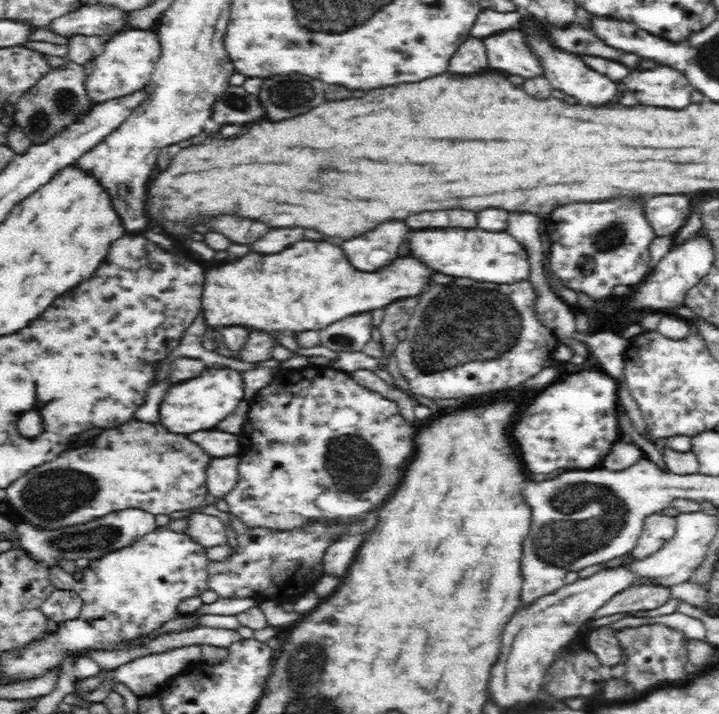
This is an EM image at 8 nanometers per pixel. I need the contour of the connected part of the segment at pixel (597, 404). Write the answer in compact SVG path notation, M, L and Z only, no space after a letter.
M577 372L568 376L564 382L552 384L546 390L538 392L532 400L524 404L518 412L516 422L512 424L512 438L518 450L520 462L526 472L532 474L550 474L556 470L589 470L601 467L604 458L612 451L614 442L618 442L616 381L600 372Z

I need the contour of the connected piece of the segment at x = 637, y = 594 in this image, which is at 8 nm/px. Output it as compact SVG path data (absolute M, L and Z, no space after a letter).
M634 585L615 594L610 600L595 612L593 619L616 614L618 612L633 612L638 610L654 610L664 606L674 598L672 588L665 585Z

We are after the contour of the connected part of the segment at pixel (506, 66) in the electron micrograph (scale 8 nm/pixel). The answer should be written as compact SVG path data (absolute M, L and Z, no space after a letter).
M502 30L484 38L488 66L508 74L532 78L543 74L536 55L524 44L525 36L518 30Z

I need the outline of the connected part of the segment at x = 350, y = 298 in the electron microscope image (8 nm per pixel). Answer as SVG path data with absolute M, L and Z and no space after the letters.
M298 242L292 248L286 248L278 254L246 254L232 264L224 264L216 270L208 270L208 282L204 286L204 324L206 329L230 328L242 326L248 330L258 332L274 332L274 330L290 330L290 332L306 332L309 330L322 330L346 316L368 312L388 306L396 298L414 296L420 288L428 282L432 270L420 266L414 258L396 260L392 266L378 270L378 272L358 272L356 268L348 266L342 250L332 246L330 242Z

